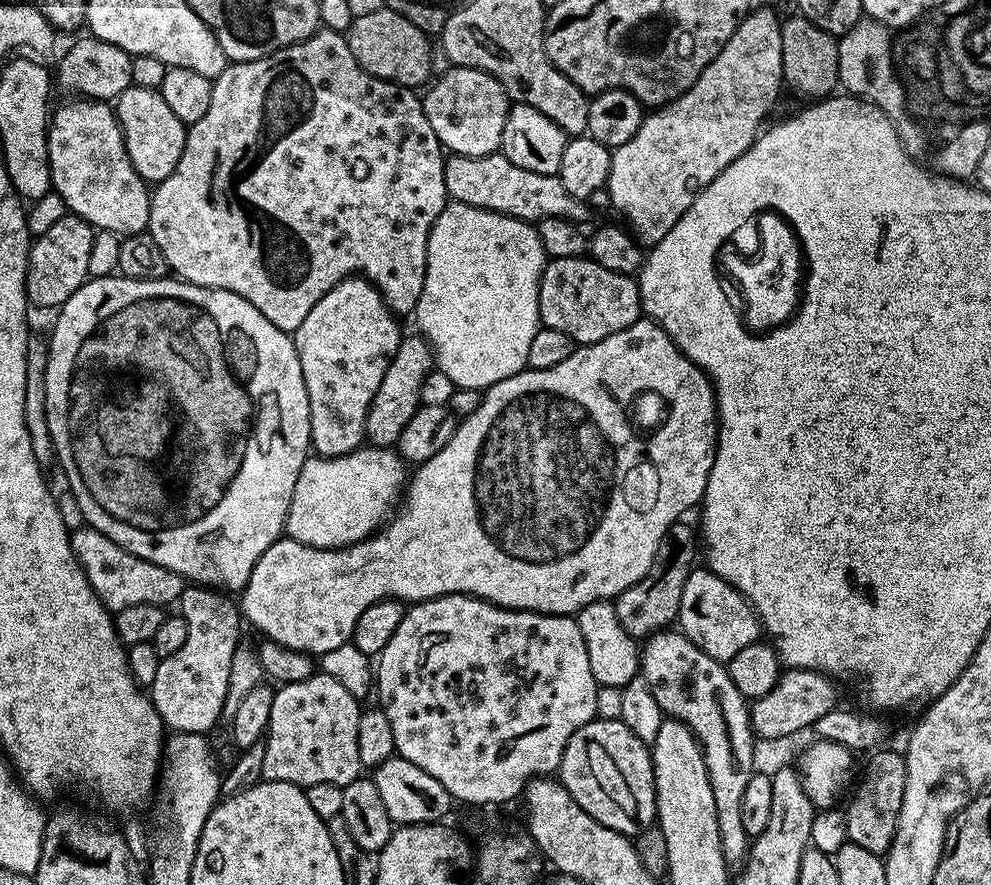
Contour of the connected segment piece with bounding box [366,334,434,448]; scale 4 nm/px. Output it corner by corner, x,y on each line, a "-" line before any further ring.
419,334
405,335
382,378
382,386
378,386
368,407
366,440
371,447
392,448
399,445
400,435
406,428
406,422
410,422
410,418
421,405
419,391
422,390
423,380
433,368
434,357
427,339

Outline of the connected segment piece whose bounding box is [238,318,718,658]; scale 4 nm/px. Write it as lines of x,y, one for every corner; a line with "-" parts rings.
647,318
635,320
626,326
626,330
618,330
618,334
602,338
602,342
577,347
570,358
566,358
566,362
558,362
558,366
546,370
527,367
510,378
491,381
485,388
488,389
483,389
478,406
457,423
450,442
446,442
434,458
419,465
413,476
411,473
402,496
402,506
397,507
391,519
367,540
344,548
315,548
291,538
281,538
264,551
238,596
243,619
247,623
249,620
261,632
261,637
278,640
282,646
290,646
290,650
319,658
351,641
354,626
358,618
362,618
362,610
374,606
374,602
419,602
439,596
476,596
500,608
517,608
519,612
572,616
588,604
621,596
627,588
634,586
634,582
641,580
650,570
658,554
660,539
668,533
670,526
683,517
680,516
683,512
690,511
692,507
695,509
703,501
706,482
716,457
716,390
708,374
680,353
676,343
656,321

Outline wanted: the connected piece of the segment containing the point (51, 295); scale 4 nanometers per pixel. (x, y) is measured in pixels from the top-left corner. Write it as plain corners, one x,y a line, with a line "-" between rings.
63,214
40,237
31,241
26,270
26,294
29,305
59,309
70,294
77,292
89,279
90,250
94,247
97,229
80,216

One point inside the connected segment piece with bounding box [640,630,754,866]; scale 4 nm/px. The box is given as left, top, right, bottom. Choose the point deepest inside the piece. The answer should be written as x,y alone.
688,685

